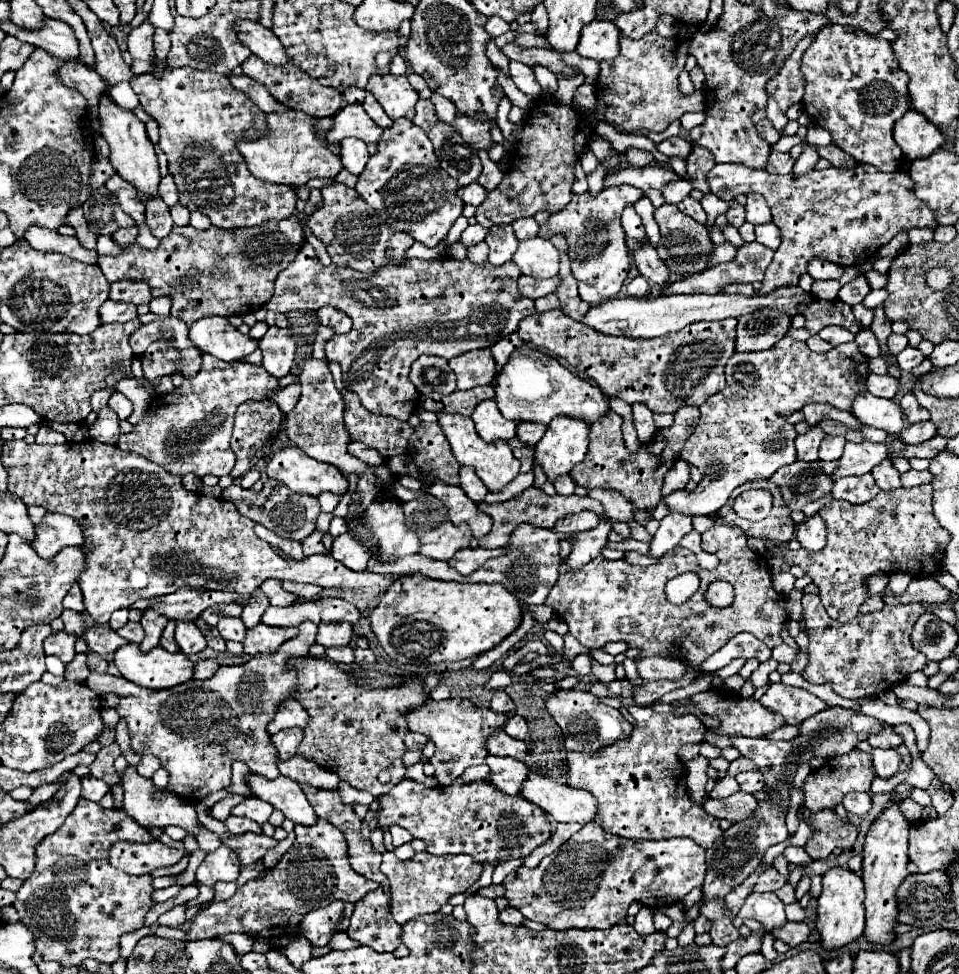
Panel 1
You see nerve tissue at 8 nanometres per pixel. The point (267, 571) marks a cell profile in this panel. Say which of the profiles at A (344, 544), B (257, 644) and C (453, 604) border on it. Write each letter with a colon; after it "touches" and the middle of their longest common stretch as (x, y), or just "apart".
A: touches (344, 564)
B: apart
C: touches (390, 585)

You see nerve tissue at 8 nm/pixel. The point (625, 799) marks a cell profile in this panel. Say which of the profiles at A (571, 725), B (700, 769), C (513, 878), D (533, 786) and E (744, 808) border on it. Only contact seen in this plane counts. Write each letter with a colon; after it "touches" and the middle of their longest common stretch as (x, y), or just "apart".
A: touches (604, 747)
B: touches (687, 788)
C: touches (648, 839)
D: touches (590, 794)
E: touches (708, 813)

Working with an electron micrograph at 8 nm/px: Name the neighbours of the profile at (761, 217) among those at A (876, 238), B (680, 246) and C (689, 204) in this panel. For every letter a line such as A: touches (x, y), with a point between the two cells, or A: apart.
A: touches (765, 201)
B: apart
C: apart

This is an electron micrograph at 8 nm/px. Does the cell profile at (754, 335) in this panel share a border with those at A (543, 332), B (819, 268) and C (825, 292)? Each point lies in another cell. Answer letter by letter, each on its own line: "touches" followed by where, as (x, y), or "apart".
A: touches (735, 334)
B: apart
C: apart

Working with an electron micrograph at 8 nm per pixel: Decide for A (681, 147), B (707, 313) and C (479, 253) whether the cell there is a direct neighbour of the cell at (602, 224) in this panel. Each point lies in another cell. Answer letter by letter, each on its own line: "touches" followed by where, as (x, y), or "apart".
A: apart
B: touches (604, 301)
C: apart

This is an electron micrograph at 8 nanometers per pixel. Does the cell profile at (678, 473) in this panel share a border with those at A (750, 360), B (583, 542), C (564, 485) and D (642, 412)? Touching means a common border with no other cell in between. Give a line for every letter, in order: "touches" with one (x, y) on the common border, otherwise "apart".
A: touches (673, 491)
B: apart
C: apart
D: apart

